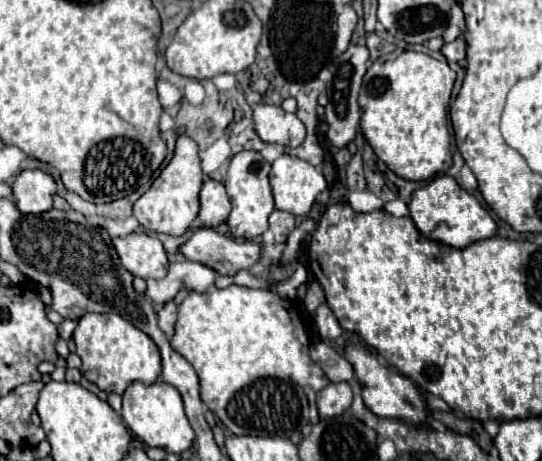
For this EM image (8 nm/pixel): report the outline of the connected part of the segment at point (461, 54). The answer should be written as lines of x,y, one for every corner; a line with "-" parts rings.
459,37
459,39
455,39
453,43
445,43
443,45
443,49
441,49
441,53
445,55
445,59
447,61
463,61
465,59
465,55
467,55
467,43

